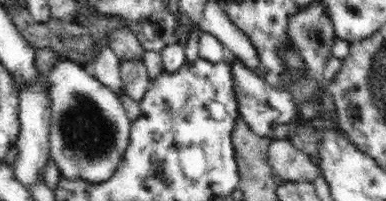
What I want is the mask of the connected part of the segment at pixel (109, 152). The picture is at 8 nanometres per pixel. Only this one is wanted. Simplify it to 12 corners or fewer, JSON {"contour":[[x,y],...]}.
{"contour":[[61,59],[48,75],[50,158],[109,181],[129,145],[119,96]]}

